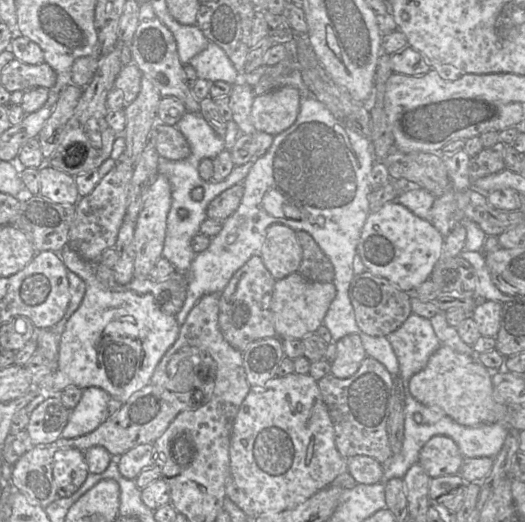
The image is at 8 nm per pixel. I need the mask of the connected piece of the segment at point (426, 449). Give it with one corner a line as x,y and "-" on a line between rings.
434,436
421,448
417,463
433,479
459,474
463,461
464,457
452,438

